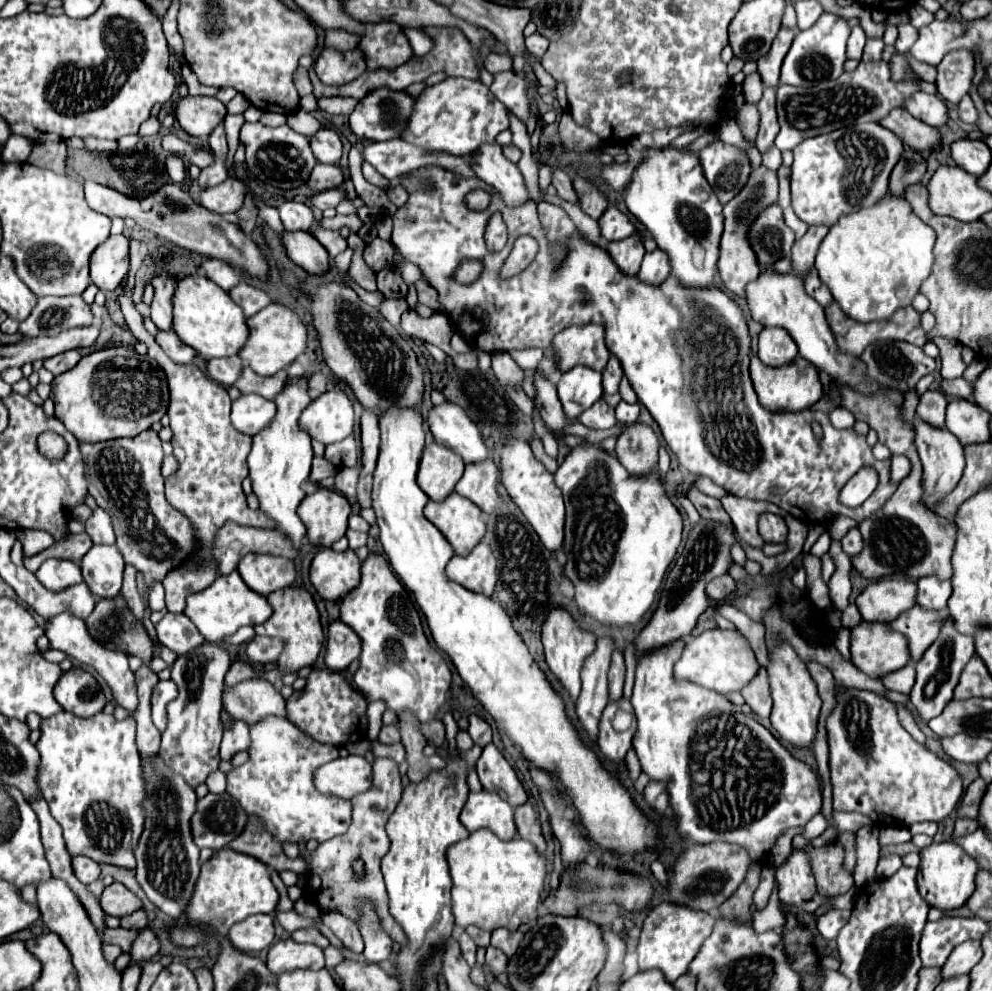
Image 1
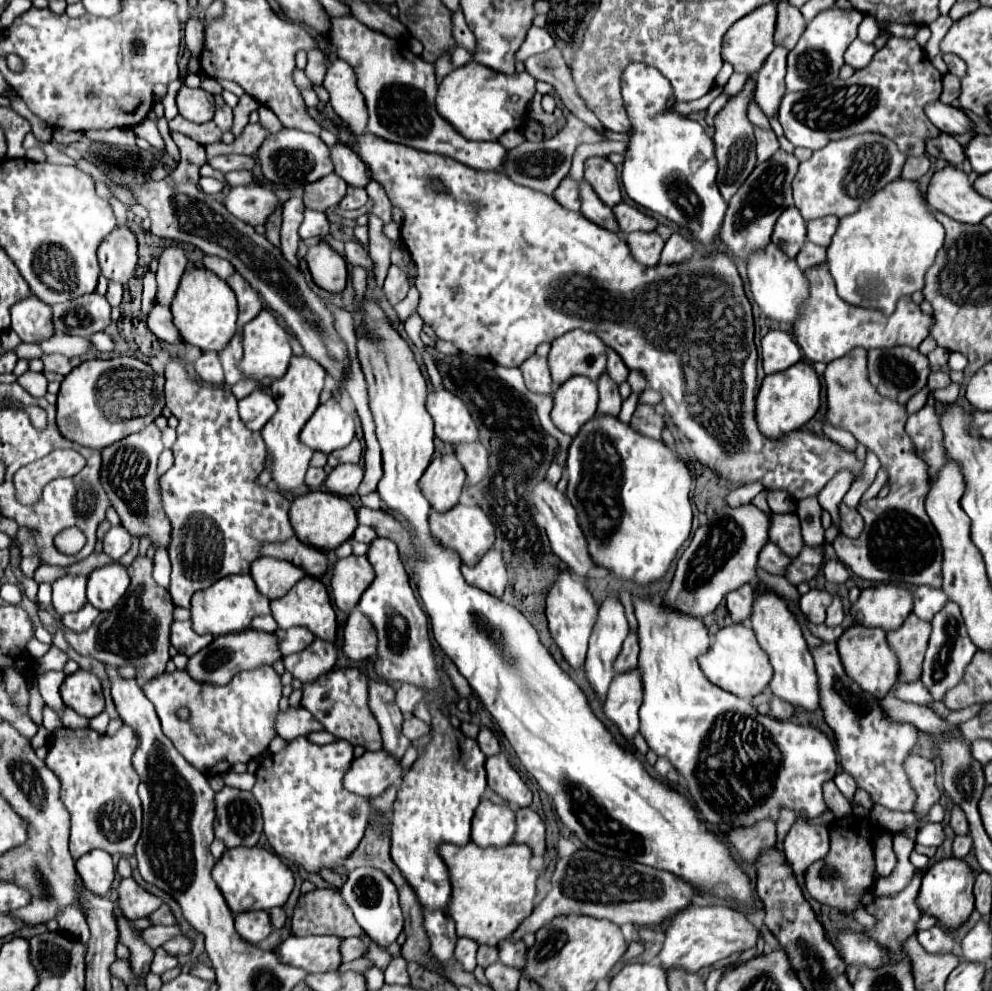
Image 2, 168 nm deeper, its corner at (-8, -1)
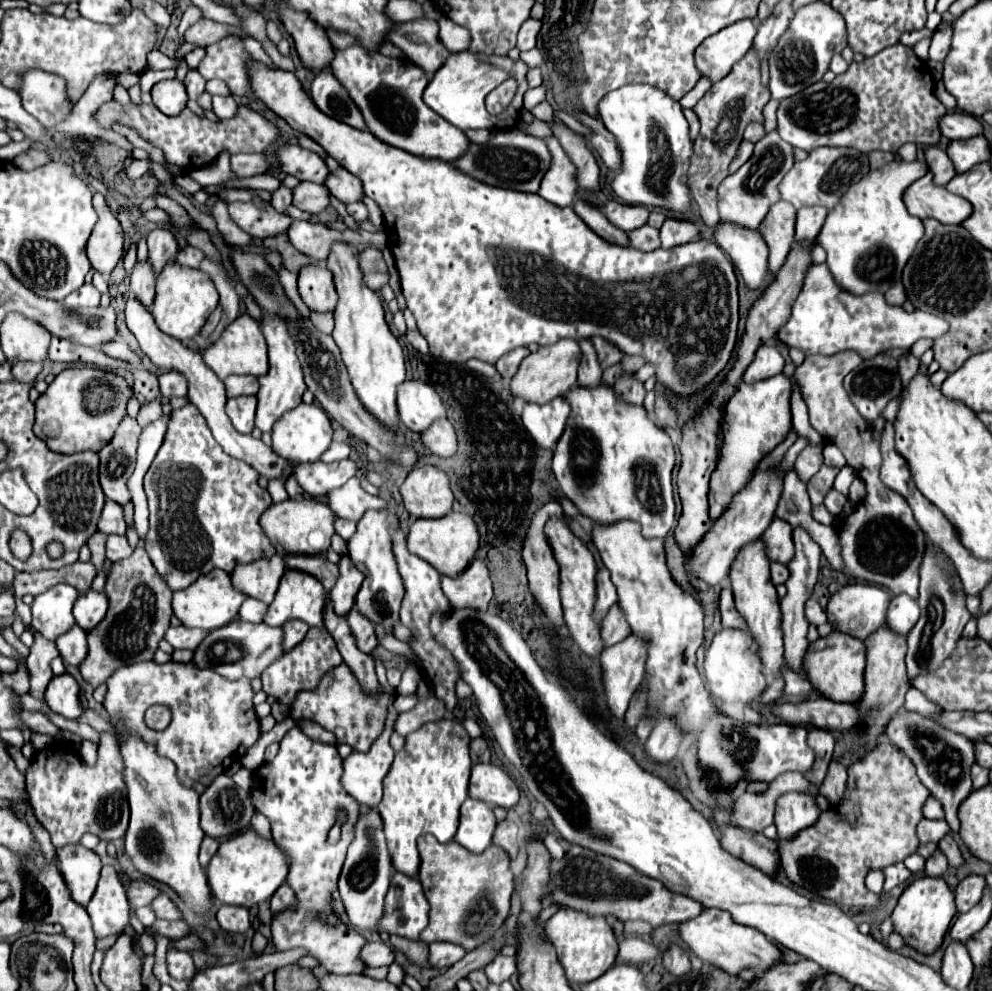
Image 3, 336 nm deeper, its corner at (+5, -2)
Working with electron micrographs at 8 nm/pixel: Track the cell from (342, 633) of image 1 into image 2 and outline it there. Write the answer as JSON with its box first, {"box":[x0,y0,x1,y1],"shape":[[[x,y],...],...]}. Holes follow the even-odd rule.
{"box":[343,610,377,660],"shape":[[[353,610],[349,614],[347,626],[345,626],[345,644],[343,644],[343,652],[351,658],[351,660],[365,660],[371,658],[377,652],[377,634],[375,634],[375,644],[373,644],[373,626],[369,626],[369,620],[365,618],[365,614],[361,614],[359,610]]]}

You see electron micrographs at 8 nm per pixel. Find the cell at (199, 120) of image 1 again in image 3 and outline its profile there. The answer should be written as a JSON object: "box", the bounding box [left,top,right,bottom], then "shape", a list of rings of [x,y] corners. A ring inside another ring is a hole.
{"box":[152,81,188,115],"shape":[[[160,81],[152,87],[154,105],[166,115],[180,115],[188,107],[188,93],[182,81]]]}

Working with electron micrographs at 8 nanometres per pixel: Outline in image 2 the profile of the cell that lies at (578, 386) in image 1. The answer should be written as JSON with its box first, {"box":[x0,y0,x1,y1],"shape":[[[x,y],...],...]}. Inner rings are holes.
{"box":[551,376,597,436],"shape":[[[573,376],[553,394],[551,422],[567,436],[575,436],[579,428],[595,416],[597,384],[585,376]]]}

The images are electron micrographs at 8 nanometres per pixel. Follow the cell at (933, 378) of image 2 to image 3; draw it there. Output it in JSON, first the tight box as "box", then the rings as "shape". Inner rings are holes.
{"box":[900,355,920,385],"shape":[[[906,355],[900,359],[900,377],[904,385],[908,385],[918,373],[920,373],[920,361],[914,355]]]}

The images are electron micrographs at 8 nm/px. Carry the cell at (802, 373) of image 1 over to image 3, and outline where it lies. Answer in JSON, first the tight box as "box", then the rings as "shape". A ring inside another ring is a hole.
{"box":[710,375,792,519],"shape":[[[776,375],[766,381],[752,385],[740,383],[738,391],[726,403],[724,415],[724,447],[720,449],[720,461],[710,479],[710,519],[718,519],[732,501],[734,493],[744,489],[750,481],[758,461],[766,457],[776,445],[780,445],[792,429],[790,415],[790,397],[792,397],[792,379]]]}

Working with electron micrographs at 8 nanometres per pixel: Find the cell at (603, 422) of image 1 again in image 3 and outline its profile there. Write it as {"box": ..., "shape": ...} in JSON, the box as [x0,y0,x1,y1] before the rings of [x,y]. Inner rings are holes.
{"box":[578,339,602,387],"shape":[[[590,339],[580,343],[582,347],[582,363],[578,371],[578,385],[580,387],[598,387],[602,381],[602,369],[596,359],[596,351],[592,351]]]}

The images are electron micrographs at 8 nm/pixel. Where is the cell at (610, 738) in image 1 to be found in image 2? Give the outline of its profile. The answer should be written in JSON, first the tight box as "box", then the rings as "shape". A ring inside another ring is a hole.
{"box":[605,668,641,740],"shape":[[[637,668],[615,674],[605,700],[605,714],[609,720],[617,724],[617,728],[627,740],[631,740],[639,732],[639,706],[641,680],[637,678]]]}

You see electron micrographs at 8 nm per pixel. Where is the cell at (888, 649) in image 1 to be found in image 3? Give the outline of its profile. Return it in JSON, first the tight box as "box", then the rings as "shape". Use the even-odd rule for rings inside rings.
{"box":[808,631,866,703],"shape":[[[832,631],[830,635],[816,639],[812,643],[812,647],[808,647],[808,673],[812,675],[812,683],[816,683],[816,687],[820,687],[820,691],[824,691],[824,697],[828,697],[832,701],[854,703],[854,701],[862,699],[862,695],[864,695],[864,667],[866,667],[864,641],[850,637],[842,631]]]}

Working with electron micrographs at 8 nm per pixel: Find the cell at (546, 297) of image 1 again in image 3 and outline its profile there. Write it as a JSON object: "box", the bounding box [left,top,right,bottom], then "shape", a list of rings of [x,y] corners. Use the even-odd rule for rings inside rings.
{"box":[250,61,738,399],"shape":[[[254,61],[252,67],[250,67],[250,79],[252,79],[252,87],[254,87],[254,91],[256,91],[260,101],[264,101],[294,131],[304,133],[304,135],[312,137],[316,143],[320,143],[328,155],[332,155],[344,169],[348,169],[352,175],[356,175],[362,181],[364,193],[368,197],[372,197],[378,203],[378,207],[382,209],[384,233],[388,235],[388,245],[390,245],[390,251],[394,255],[396,269],[400,273],[400,285],[402,285],[406,305],[412,311],[412,315],[416,317],[418,331],[428,341],[430,353],[434,357],[442,357],[442,359],[454,361],[454,363],[466,363],[468,359],[480,359],[480,361],[486,361],[486,363],[494,365],[508,351],[512,351],[516,347],[530,345],[530,343],[548,345],[548,343],[556,343],[558,339],[564,339],[564,337],[580,341],[580,339],[592,339],[592,337],[600,335],[606,341],[610,341],[614,347],[618,347],[624,355],[640,355],[640,357],[644,357],[648,365],[656,367],[658,383],[664,389],[668,389],[670,393],[674,393],[676,397],[680,397],[680,399],[690,399],[690,397],[702,393],[712,381],[716,381],[720,377],[720,373],[728,365],[728,361],[732,357],[732,351],[734,351],[734,345],[736,345],[736,327],[738,327],[738,291],[736,291],[736,287],[738,287],[738,283],[736,283],[732,261],[728,259],[728,255],[714,241],[696,239],[692,243],[686,243],[684,247],[672,247],[668,251],[656,249],[656,251],[650,251],[648,255],[644,255],[642,251],[636,251],[632,247],[622,247],[622,245],[608,243],[600,235],[596,235],[574,213],[572,207],[560,209],[560,207],[548,203],[546,199],[542,199],[538,193],[520,193],[520,191],[480,183],[478,179],[472,179],[470,175],[462,173],[458,167],[452,167],[452,163],[448,163],[448,161],[424,159],[424,157],[416,157],[416,155],[406,153],[406,151],[398,151],[398,147],[392,147],[392,145],[376,139],[370,131],[352,129],[352,127],[336,121],[336,119],[324,115],[312,103],[312,99],[304,93],[302,85],[300,85],[300,81],[296,79],[294,73],[288,73],[288,71],[282,71],[282,69],[276,69],[276,71],[266,69],[262,63]],[[514,253],[526,255],[526,265],[498,265],[502,259],[506,259],[508,255],[514,255]]]}

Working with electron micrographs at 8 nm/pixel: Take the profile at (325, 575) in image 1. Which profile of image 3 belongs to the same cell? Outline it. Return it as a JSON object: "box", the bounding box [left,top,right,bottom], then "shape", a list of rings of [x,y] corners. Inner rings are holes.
{"box":[328,555,364,617],"shape":[[[344,555],[340,559],[338,567],[340,567],[340,577],[338,577],[336,585],[330,589],[328,597],[332,601],[334,613],[342,617],[352,609],[356,591],[360,589],[360,583],[364,581],[364,575],[356,569],[356,565],[352,563],[352,559],[348,555]]]}

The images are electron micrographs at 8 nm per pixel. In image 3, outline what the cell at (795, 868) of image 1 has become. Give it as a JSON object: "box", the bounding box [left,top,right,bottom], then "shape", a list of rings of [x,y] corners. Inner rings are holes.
{"box":[774,793,820,841],"shape":[[[784,793],[776,801],[774,825],[778,829],[778,841],[790,841],[800,831],[816,823],[820,811],[814,803],[814,795]]]}

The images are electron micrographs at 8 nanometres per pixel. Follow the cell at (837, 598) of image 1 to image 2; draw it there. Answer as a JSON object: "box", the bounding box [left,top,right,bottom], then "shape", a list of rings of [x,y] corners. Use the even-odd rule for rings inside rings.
{"box":[819,470,853,524],"shape":[[[841,470],[841,474],[835,474],[835,476],[825,484],[825,488],[823,488],[821,494],[819,494],[819,504],[821,504],[825,510],[831,512],[835,524],[839,524],[839,514],[837,514],[839,508],[837,508],[837,506],[839,506],[839,502],[843,500],[845,492],[849,490],[851,482],[853,482],[853,474],[849,474],[847,470]]]}

